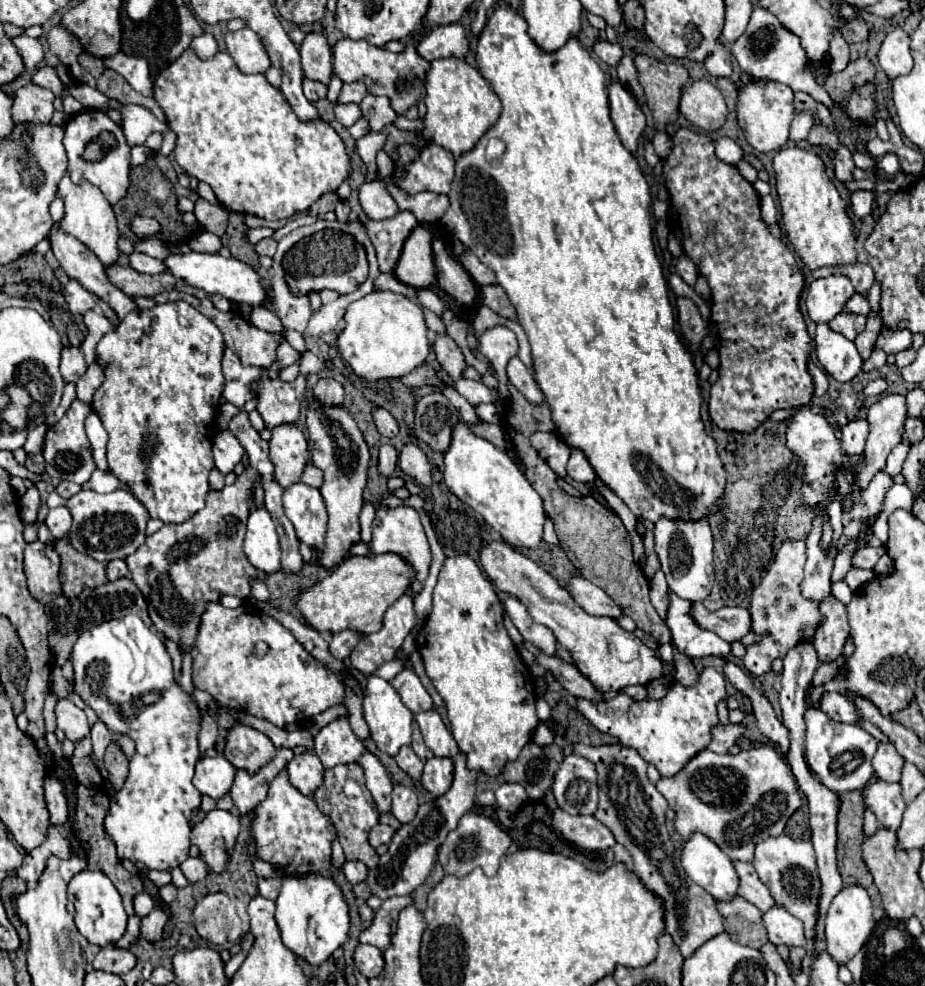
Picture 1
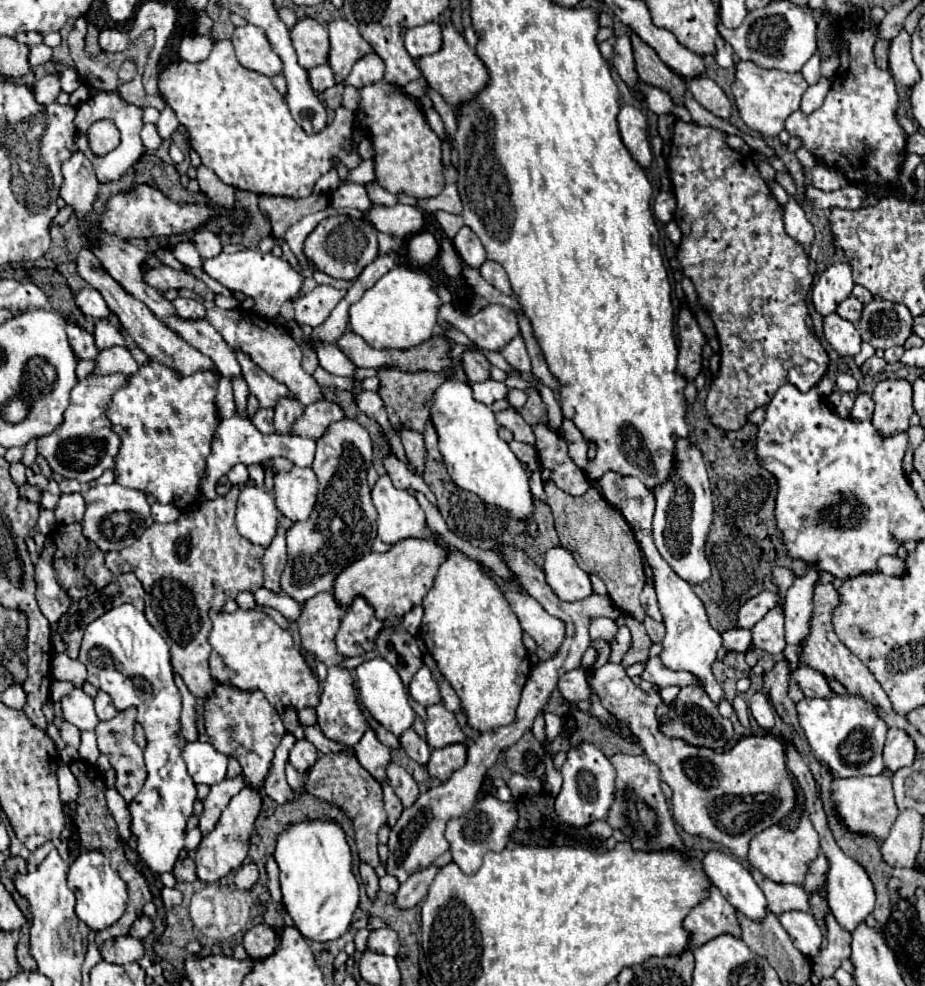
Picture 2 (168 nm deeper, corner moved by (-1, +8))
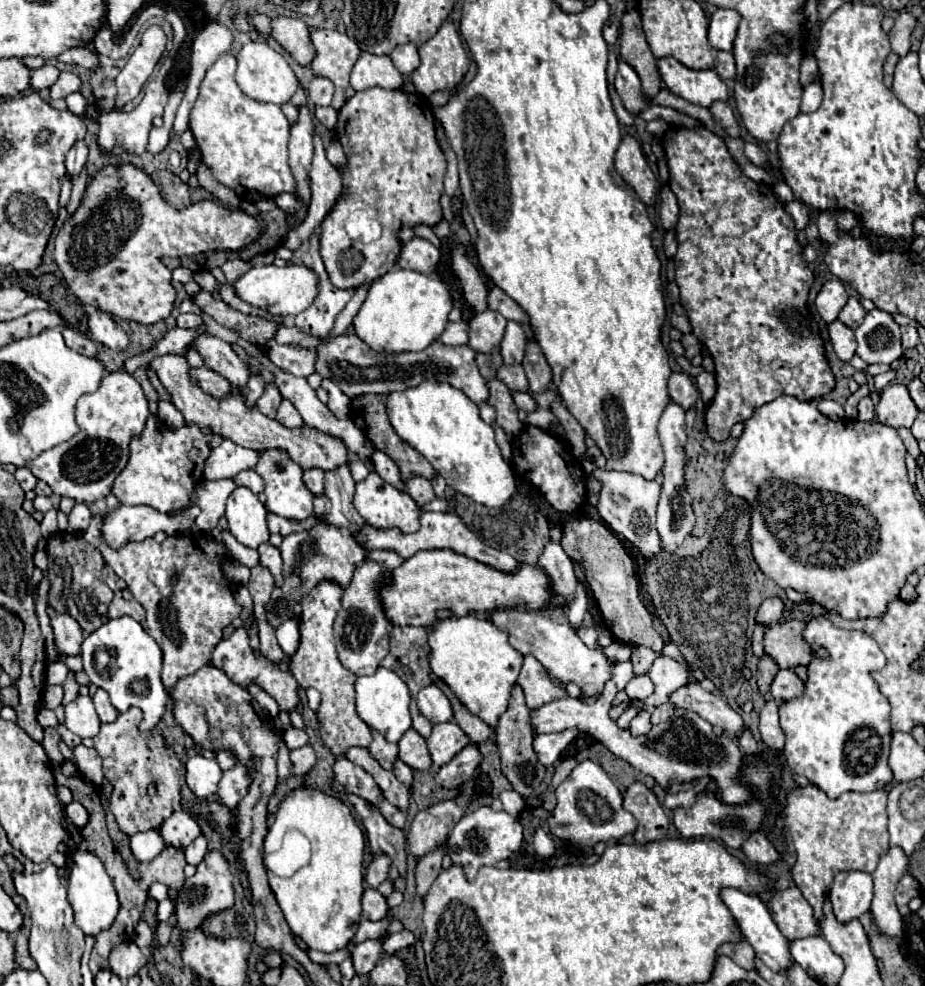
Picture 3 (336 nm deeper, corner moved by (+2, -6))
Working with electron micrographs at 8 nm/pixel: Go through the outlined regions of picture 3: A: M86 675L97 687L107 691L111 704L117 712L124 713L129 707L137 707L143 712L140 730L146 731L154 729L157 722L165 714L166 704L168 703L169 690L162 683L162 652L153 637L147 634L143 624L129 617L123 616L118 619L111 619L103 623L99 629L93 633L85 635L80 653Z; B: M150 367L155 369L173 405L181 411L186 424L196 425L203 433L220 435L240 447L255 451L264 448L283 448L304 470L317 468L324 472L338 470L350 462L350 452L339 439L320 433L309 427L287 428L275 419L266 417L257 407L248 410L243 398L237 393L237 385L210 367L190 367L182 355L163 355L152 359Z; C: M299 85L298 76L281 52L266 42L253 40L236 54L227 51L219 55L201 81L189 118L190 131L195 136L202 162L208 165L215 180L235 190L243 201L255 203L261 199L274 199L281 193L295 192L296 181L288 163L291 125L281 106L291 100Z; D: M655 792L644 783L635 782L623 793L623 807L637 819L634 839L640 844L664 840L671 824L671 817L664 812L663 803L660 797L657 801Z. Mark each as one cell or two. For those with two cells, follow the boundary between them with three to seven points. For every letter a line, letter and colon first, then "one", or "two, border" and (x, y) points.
A: one
B: two, border (190, 367), (187, 370), (187, 375), (191, 382), (212, 398), (222, 400), (237, 396)
C: two, border (236, 54), (237, 63), (234, 78), (238, 86), (255, 101), (270, 102), (280, 106)
D: one

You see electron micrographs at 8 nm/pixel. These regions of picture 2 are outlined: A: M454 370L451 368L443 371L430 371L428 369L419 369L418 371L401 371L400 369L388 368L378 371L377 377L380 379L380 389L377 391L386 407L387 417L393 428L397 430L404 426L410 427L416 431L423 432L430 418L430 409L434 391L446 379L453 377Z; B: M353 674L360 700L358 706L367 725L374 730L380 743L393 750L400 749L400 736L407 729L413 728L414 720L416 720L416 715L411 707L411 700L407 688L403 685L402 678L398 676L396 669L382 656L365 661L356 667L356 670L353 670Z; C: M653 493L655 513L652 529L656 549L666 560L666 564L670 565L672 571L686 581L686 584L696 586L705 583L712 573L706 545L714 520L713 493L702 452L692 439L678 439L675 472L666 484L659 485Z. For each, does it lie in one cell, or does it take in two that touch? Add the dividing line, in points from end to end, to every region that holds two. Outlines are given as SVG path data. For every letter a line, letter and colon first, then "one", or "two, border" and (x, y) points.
A: one
B: two, border (360, 700), (367, 710), (398, 738)
C: one

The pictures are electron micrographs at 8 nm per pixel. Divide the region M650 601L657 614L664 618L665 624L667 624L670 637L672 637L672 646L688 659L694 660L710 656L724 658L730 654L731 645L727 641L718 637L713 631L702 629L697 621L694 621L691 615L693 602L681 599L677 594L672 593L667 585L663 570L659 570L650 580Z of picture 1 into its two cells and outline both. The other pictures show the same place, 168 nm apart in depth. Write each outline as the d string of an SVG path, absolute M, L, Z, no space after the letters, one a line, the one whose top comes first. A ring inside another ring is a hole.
M659 570L650 580L650 601L661 618L666 617L670 599L668 597L669 586L663 570Z
M668 591L670 599L665 624L672 637L672 646L690 660L703 657L724 658L730 654L731 645L713 631L702 629L691 615L693 602L681 599Z

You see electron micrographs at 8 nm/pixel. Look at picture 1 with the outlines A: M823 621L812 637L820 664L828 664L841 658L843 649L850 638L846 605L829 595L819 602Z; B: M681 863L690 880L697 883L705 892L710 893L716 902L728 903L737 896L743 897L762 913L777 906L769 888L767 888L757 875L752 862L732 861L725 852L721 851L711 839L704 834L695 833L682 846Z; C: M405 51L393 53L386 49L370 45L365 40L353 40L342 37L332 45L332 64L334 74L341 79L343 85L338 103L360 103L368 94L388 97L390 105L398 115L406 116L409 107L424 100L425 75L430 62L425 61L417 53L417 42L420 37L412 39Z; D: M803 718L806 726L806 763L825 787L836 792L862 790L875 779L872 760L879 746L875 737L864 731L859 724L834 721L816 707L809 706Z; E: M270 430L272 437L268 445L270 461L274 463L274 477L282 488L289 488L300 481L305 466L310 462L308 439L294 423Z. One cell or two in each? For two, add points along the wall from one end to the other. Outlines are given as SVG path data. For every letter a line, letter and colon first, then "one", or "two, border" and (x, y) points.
A: one
B: two, border (734, 862), (732, 865), (739, 879), (738, 895)
C: two, border (343, 83), (359, 80), (365, 86), (368, 93)
D: one
E: one

